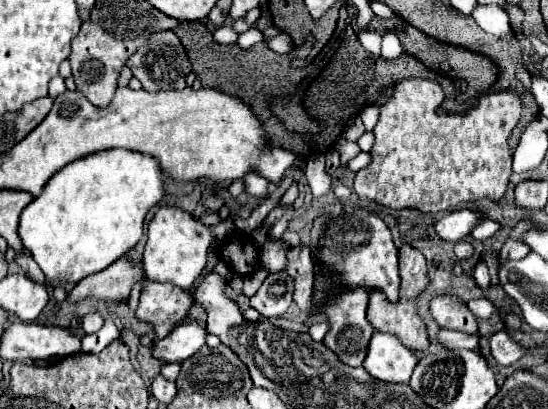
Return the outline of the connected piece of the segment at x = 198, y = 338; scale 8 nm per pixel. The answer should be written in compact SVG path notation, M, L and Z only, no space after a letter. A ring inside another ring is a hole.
M183 322L155 346L153 356L167 362L183 362L191 358L195 352L199 352L205 346L205 340L207 330L201 324Z

